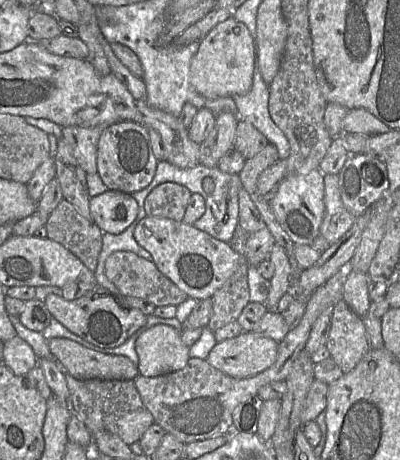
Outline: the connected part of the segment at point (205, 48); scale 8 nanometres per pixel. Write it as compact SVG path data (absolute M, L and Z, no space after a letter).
M231 16L199 41L198 50L190 62L190 84L208 99L244 95L252 87L255 59L254 40L248 28Z

